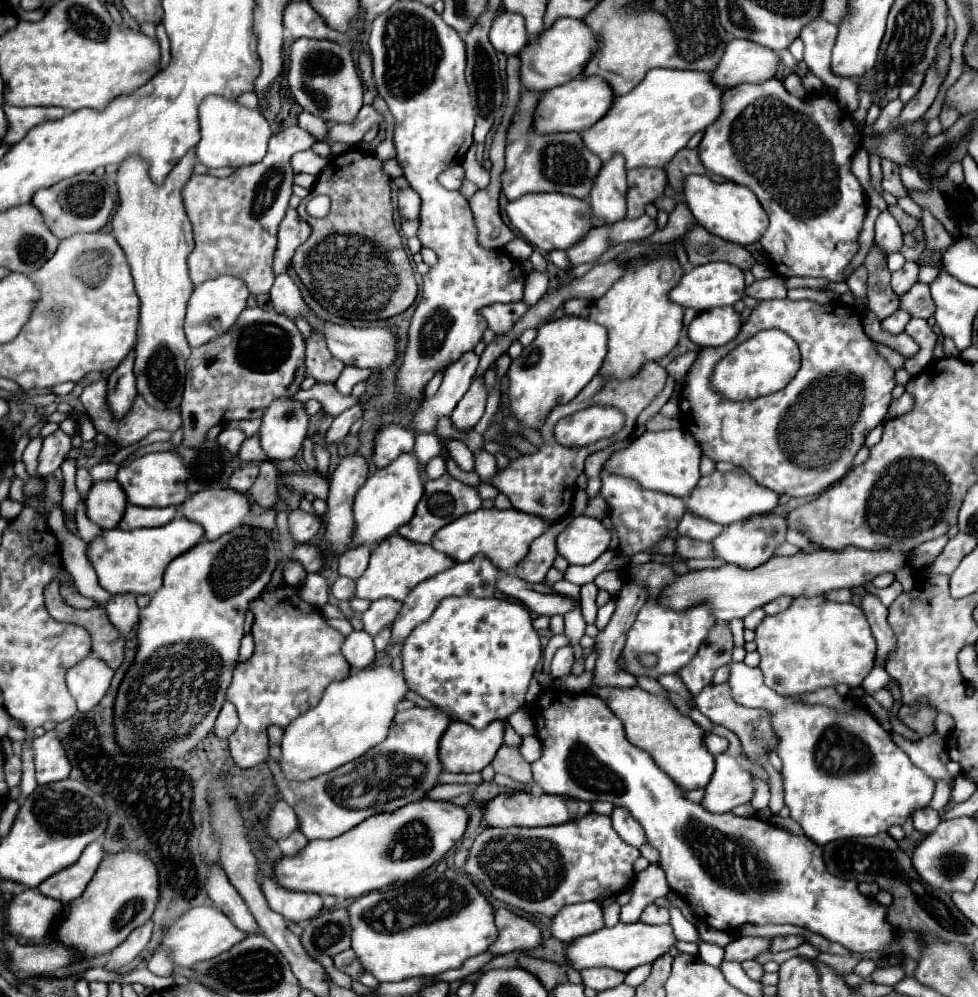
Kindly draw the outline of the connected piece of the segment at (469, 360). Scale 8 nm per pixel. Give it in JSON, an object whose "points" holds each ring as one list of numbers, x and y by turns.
{"points":[[469,351,469,353,463,353,461,359,457,359,445,369,439,391,431,399,423,399,411,417,411,423,417,433,435,431,437,419,449,417,453,413,459,399,469,389,477,365,479,365,479,357,473,351]]}

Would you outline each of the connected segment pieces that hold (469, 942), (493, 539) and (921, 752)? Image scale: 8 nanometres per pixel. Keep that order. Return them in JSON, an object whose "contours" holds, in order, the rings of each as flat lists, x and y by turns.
{"contours":[[[447,869,445,873,431,871,413,881,395,887,361,895,349,905,349,919,353,925,353,951,363,967,379,981,405,981,417,975,439,975,449,969,459,969,469,957,485,953,497,939,497,925,493,921,493,905,475,887,469,875,461,869]],[[493,507,493,509,479,509,475,513,467,513,465,517,459,517,451,525,445,525,433,537,431,545,437,551,453,557,455,561,469,561,477,553,483,553,493,561,493,565,505,571,525,559,533,539,541,537,545,529,547,529,547,523,543,521,543,517,521,513,517,509,495,509]],[[891,731,889,733,891,739,909,755,909,759,923,769,931,779,939,781,939,779,951,779,951,775,947,773,945,765,941,763,939,755,945,750,945,739,939,733,931,733,929,737,921,737,921,741,911,743,905,737,901,737,899,733]]]}

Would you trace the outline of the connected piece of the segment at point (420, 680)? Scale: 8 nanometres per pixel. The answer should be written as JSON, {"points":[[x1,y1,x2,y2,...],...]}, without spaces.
{"points":[[449,597,441,601,429,621,417,625,403,643,403,677,407,687,431,701,451,719,465,721,475,729,485,729,493,721,507,721,519,707,525,705,529,681,541,661,539,635,531,625,529,611,515,601,505,599,473,599]]}

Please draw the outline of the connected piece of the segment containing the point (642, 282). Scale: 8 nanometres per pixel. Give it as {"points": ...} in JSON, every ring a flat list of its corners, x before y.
{"points":[[661,253,661,257,653,257,649,265,641,265,641,269,629,269,625,277,619,277,613,287,597,301,591,303,591,315,589,319,603,325,609,333,609,353,605,357,605,363,601,367,601,375,611,375,615,379,627,379,629,375,637,373,645,361,657,361,665,357,681,339,683,335,683,311,681,305,673,305,669,301,669,289,677,285,677,281,683,277,683,267,679,259,673,253]]}

